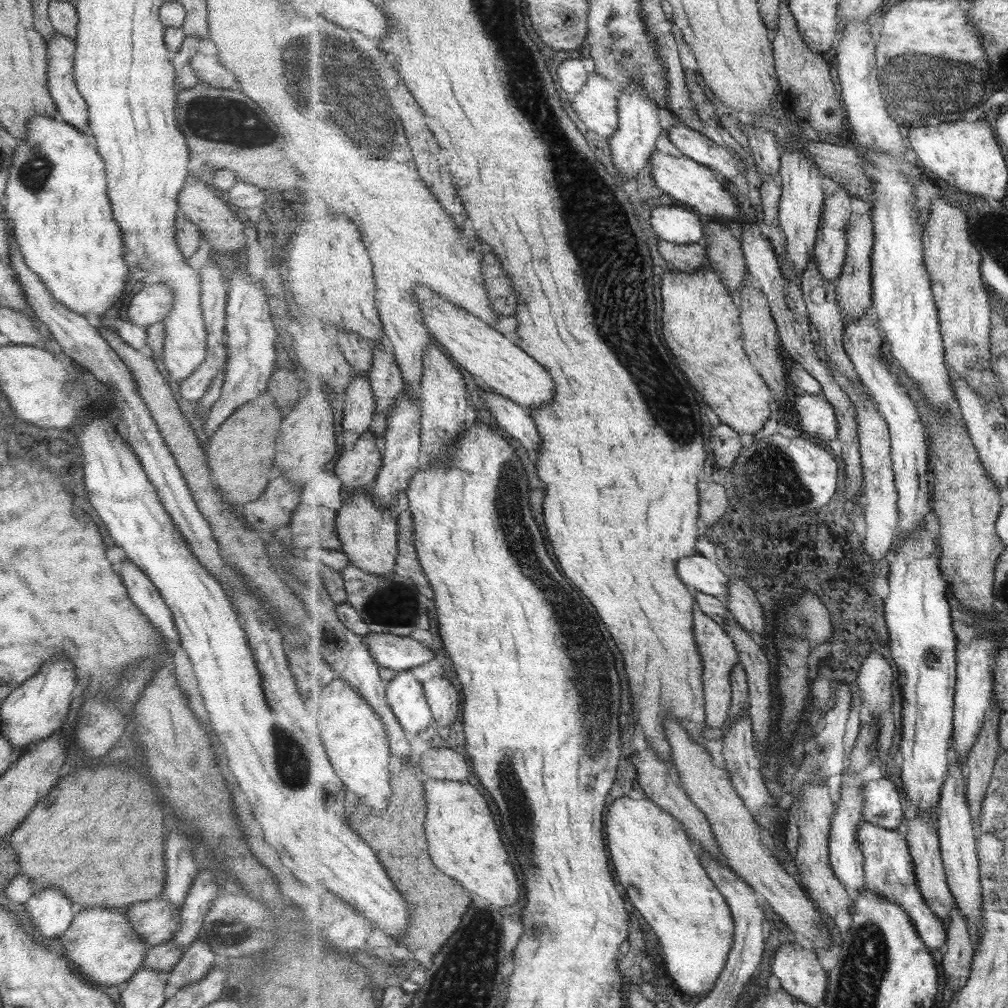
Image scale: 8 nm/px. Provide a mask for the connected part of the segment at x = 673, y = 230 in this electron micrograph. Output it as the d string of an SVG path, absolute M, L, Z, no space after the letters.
M682 205L657 206L651 224L659 238L675 244L697 244L703 241L706 219Z

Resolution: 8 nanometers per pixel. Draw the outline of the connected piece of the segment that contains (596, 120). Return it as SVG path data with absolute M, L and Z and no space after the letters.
M592 66L582 90L570 97L572 108L589 131L610 138L619 128L621 92Z

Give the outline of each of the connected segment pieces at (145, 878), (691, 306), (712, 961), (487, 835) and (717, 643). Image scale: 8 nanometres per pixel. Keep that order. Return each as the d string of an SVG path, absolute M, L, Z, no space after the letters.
M127 764L109 768L85 766L59 779L7 837L18 872L29 878L32 892L41 892L43 888L57 888L67 900L81 908L99 906L117 910L158 897L162 892L165 873L163 808L159 808L159 800L155 800L155 792L151 792L151 786L147 782L147 778L139 776L139 772Z
M709 266L701 267L693 272L671 270L663 275L663 334L675 356L683 362L693 366L691 378L695 378L695 386L709 406L719 416L719 421L711 429L709 442L716 458L717 466L723 466L723 472L729 472L737 457L742 454L741 434L755 434L759 432L767 420L775 416L774 393L767 385L758 368L751 362L750 354L746 351L746 344L742 339L742 310L736 303L733 294L727 288L723 278Z
M622 796L615 802L609 802L606 831L608 851L611 852L616 875L630 902L659 940L657 951L663 956L671 986L677 992L689 992L689 995L709 994L726 967L734 943L734 916L726 897L703 867L695 842L687 834L684 824L647 796L640 800Z
M429 778L425 782L425 792L427 801L427 840L431 844L431 856L435 860L435 866L443 868L443 872L447 872L449 876L455 876L455 880L459 880L465 888L477 892L479 896L487 898L493 906L511 906L521 898L521 884L519 884L520 876L515 874L513 864L507 864L512 856L509 856L509 849L501 838L501 832L496 818L493 818L491 806L487 796L474 788L473 784L461 783L459 781L451 782L451 780L437 780Z
M698 606L694 607L694 633L695 640L699 645L699 653L703 657L703 686L706 692L706 717L707 725L711 729L723 730L727 719L730 717L730 710L733 705L731 671L733 667L741 662L739 651L735 649L734 640L731 640L725 626L711 619L701 611Z

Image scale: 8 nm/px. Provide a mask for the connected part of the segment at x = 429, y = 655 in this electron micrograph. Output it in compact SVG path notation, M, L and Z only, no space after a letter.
M371 632L365 636L365 642L381 667L397 671L408 671L435 659L435 652L408 636Z

